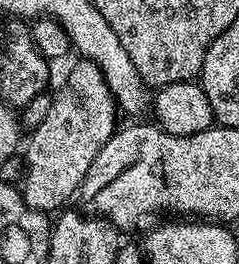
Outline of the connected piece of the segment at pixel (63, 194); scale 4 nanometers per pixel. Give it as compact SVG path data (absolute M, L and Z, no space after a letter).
M80 59L77 62L64 86L55 90L54 103L46 119L31 130L29 137L32 138L26 141L26 172L22 178L24 202L45 215L63 210L71 202L68 200L77 196L86 171L90 171L90 163L94 163L98 151L102 151L118 128L116 100L110 87L106 87L102 71L93 61Z

